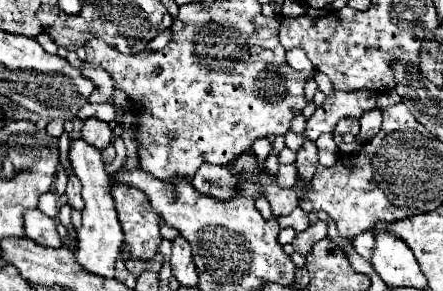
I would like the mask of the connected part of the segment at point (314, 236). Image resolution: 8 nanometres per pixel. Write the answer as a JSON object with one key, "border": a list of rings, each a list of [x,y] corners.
{"border":[[[307,229],[303,233],[297,233],[295,241],[293,241],[293,249],[301,255],[307,255],[313,247],[315,241],[321,241],[327,235],[327,229]]]}

